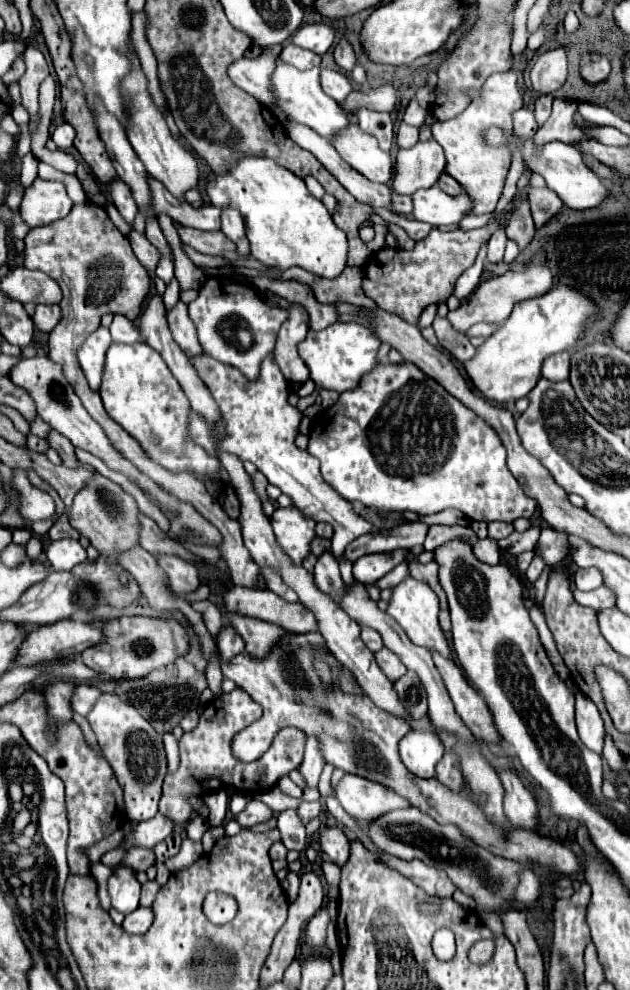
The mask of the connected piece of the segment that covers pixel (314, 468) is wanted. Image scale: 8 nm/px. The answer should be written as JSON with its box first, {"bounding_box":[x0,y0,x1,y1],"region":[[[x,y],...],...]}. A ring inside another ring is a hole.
{"bounding_box":[189,352,373,584],"region":[[[201,352],[199,356],[193,356],[191,364],[195,366],[203,384],[213,394],[221,412],[221,420],[225,424],[225,434],[213,436],[207,420],[195,410],[191,410],[189,412],[191,440],[213,456],[221,452],[229,452],[229,454],[235,454],[241,462],[245,460],[253,462],[257,470],[267,476],[269,484],[275,484],[283,494],[293,498],[293,504],[299,510],[307,512],[307,516],[311,518],[317,518],[319,522],[331,524],[335,530],[331,538],[331,544],[333,544],[331,550],[339,560],[342,579],[346,584],[354,583],[356,580],[352,574],[352,563],[343,558],[343,548],[346,548],[347,544],[353,542],[355,538],[369,534],[373,530],[373,524],[361,518],[345,498],[339,498],[339,494],[335,494],[335,490],[331,490],[331,486],[323,482],[323,476],[319,472],[319,460],[311,458],[311,454],[295,446],[295,436],[299,432],[299,422],[303,418],[303,412],[293,408],[287,402],[289,382],[281,374],[281,368],[277,366],[275,356],[269,354],[263,360],[257,380],[247,380],[237,368],[215,362],[215,358],[207,356],[205,352]]]}

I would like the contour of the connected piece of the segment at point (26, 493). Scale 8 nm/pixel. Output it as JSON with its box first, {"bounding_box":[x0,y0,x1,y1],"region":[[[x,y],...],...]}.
{"bounding_box":[13,470,55,522],"region":[[[15,470],[13,486],[19,492],[23,492],[23,498],[21,498],[23,518],[27,518],[29,522],[35,522],[35,520],[43,520],[43,518],[53,516],[53,512],[55,512],[53,498],[47,492],[33,488],[31,482],[27,480],[27,474],[23,474],[23,470]]]}

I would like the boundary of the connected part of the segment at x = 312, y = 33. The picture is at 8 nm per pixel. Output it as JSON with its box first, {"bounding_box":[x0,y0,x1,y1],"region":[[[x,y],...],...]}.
{"bounding_box":[291,24,335,54],"region":[[[305,24],[291,36],[291,44],[311,50],[315,54],[325,54],[333,44],[335,32],[327,24]]]}

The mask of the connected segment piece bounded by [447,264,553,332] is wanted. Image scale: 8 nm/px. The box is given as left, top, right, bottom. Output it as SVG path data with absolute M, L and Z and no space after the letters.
M547 264L527 266L525 272L505 272L503 276L493 276L493 278L489 278L477 286L477 290L471 294L469 302L465 300L465 302L461 302L461 306L457 310L449 312L447 320L459 332L467 332L467 328L477 324L477 322L503 324L511 314L513 304L527 300L527 298L533 298L533 296L539 296L539 294L545 294L551 288L551 284L553 284L553 274L551 274Z

